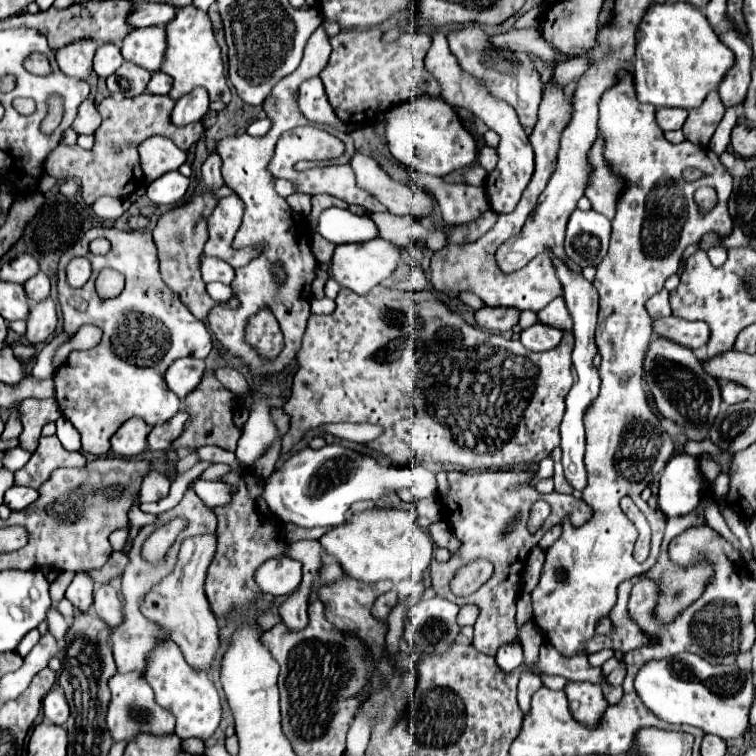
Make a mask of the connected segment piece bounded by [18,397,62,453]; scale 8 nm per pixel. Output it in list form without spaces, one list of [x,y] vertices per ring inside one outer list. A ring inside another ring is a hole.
[[[56,397],[50,399],[28,399],[22,401],[20,405],[20,421],[24,419],[24,431],[18,437],[20,447],[34,453],[34,449],[38,447],[38,439],[40,439],[40,431],[46,423],[56,421],[58,417],[62,417],[60,407],[56,403]]]

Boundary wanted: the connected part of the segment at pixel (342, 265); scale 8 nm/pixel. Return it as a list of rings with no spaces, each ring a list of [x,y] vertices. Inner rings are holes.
[[[376,237],[374,241],[366,241],[366,243],[338,245],[334,251],[334,257],[332,257],[330,273],[342,287],[364,295],[364,293],[372,291],[376,285],[380,285],[384,279],[388,279],[390,273],[394,273],[400,263],[402,263],[400,247],[396,247],[394,243],[390,243],[386,239]]]

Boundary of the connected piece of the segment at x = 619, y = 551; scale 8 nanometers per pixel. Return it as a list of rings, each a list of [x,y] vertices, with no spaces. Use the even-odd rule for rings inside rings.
[[[630,71],[618,75],[616,85],[602,93],[598,129],[606,137],[606,159],[626,177],[628,187],[612,219],[610,251],[596,267],[594,279],[594,287],[600,293],[596,345],[602,355],[598,367],[602,385],[600,395],[590,405],[584,419],[588,433],[584,455],[588,485],[582,491],[582,499],[592,509],[592,517],[580,527],[574,527],[569,517],[562,520],[562,535],[546,551],[540,581],[532,591],[534,623],[548,637],[552,647],[566,657],[580,655],[584,643],[596,635],[598,623],[608,617],[616,605],[618,585],[638,575],[638,568],[642,573],[646,569],[642,565],[656,562],[652,561],[652,541],[646,561],[634,561],[632,547],[638,533],[620,509],[620,499],[624,495],[640,497],[642,489],[664,469],[674,453],[670,437],[652,433],[660,425],[660,419],[652,413],[642,387],[642,359],[652,339],[654,325],[654,319],[646,311],[646,301],[664,287],[666,277],[678,271],[688,245],[698,245],[706,233],[728,237],[734,227],[726,209],[733,179],[720,163],[720,157],[708,147],[696,147],[690,141],[688,145],[668,143],[656,123],[656,107],[636,99]],[[686,167],[696,167],[704,171],[706,177],[686,183],[680,175]],[[704,185],[714,187],[718,193],[718,205],[706,217],[698,213],[692,201],[694,191]]]

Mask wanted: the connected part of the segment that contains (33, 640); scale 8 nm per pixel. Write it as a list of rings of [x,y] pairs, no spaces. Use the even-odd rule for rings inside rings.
[[[32,629],[22,641],[20,641],[20,645],[18,645],[18,653],[22,655],[22,657],[26,657],[28,655],[28,651],[38,643],[38,639],[40,639],[40,633],[38,633],[38,629]]]

